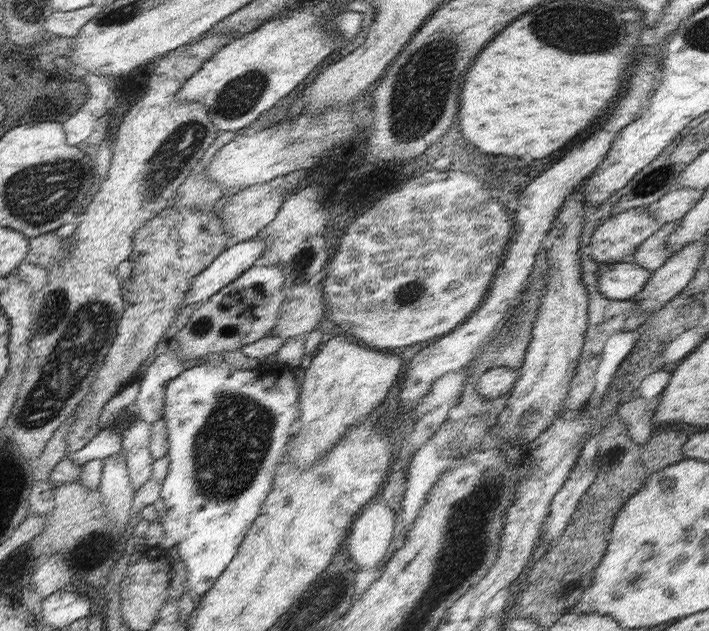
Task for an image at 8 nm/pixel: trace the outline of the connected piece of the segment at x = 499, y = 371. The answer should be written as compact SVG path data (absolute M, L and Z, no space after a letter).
M508 366L491 368L480 377L476 385L476 392L485 401L497 399L499 396L510 393L513 390L514 383L518 377L519 370L515 370L515 368L509 368Z

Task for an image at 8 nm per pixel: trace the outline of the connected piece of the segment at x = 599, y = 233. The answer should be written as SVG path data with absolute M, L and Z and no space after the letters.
M654 206L638 207L609 216L592 233L591 256L598 263L617 263L636 254L638 246L660 226L654 217Z

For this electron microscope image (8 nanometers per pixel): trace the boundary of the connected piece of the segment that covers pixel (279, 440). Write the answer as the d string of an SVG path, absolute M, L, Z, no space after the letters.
M225 361L218 366L210 362L200 365L190 366L190 369L184 369L176 378L173 378L165 386L165 401L163 410L163 419L166 422L167 441L169 456L169 471L164 479L161 488L161 497L165 503L165 514L160 517L164 529L164 540L159 546L171 551L175 559L184 562L186 565L186 587L185 592L192 596L196 606L201 602L202 597L208 592L208 589L216 582L216 579L226 570L233 556L236 556L240 543L244 540L245 534L256 520L260 512L262 503L268 496L273 486L274 472L276 466L286 457L288 446L293 438L292 424L299 418L299 396L300 384L296 382L294 367L292 366L270 366L264 369L265 365L260 365L254 369L247 370L247 367L238 369L228 365Z

